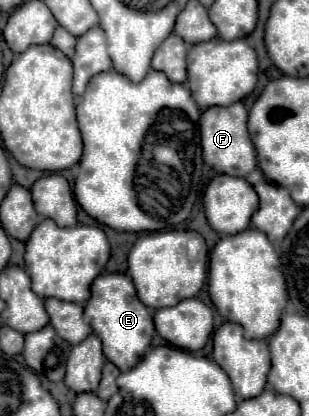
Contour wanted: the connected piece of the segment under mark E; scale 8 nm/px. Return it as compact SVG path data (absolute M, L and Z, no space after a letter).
M102 273L94 279L92 297L88 305L84 307L84 321L90 323L96 335L100 335L104 345L104 355L120 369L128 371L140 363L146 349L150 347L150 341L154 337L154 321L152 311L138 299L136 287L132 279L124 273Z

